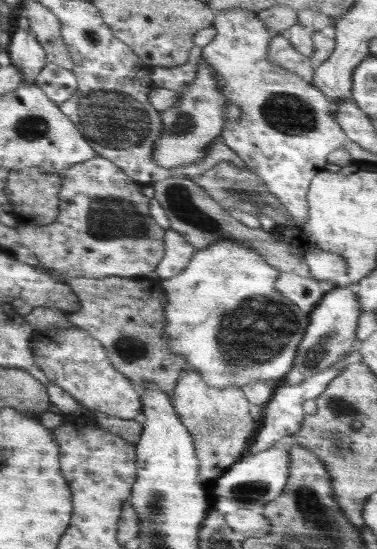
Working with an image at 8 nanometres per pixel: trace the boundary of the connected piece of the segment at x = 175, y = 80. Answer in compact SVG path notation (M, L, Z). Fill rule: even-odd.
M193 46L187 63L175 67L154 67L151 79L155 88L165 87L173 91L184 89L189 82L195 80L195 72L202 59L202 49Z

